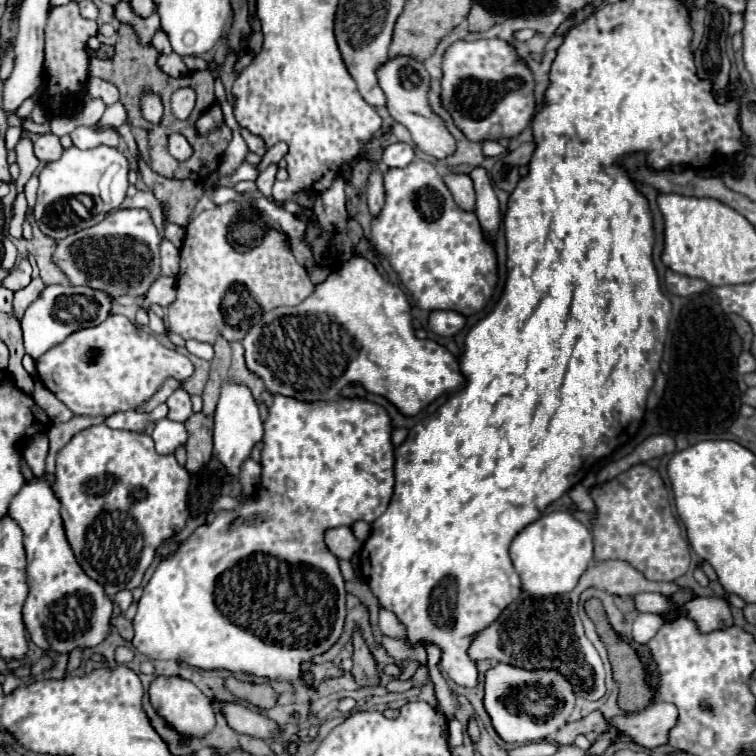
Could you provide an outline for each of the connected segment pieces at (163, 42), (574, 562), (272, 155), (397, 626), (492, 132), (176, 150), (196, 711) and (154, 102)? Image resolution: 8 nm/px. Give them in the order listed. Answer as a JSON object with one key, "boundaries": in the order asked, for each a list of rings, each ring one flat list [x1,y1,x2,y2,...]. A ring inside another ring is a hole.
{"boundaries":[[[159,29,155,33,152,43,160,54,170,54,170,42,168,36,162,31,162,29]],[[552,511,526,525,510,545,514,569,522,579,522,589,530,595,558,595,576,587,580,575,592,561,590,529,568,511]],[[276,143,274,147,270,147,270,149,266,149,266,153,262,155,262,161,256,165,258,167,258,171,262,173,262,171,266,171,272,163,278,163,284,155,286,155,286,151,288,151,288,147,286,147,286,143]],[[380,609,378,627,380,627,382,635,398,639,398,641,404,641,404,623,400,623,400,619,396,619,396,615,392,615,392,611]],[[456,41,444,55,442,71,442,101,468,139,510,139,532,121,536,111,534,79,528,65,516,57,514,49,506,41]],[[170,135,170,139,168,139,168,151,178,161,186,161,192,155,192,147,188,145,188,141,182,135]],[[156,677,150,683,148,695,150,695,150,703,156,709,156,713,170,727,174,727,180,735,200,739,200,737,206,737,214,729,214,709,210,705,210,699,194,683,182,677]],[[144,95,142,97,142,113,148,121,158,123,162,117,162,103,156,95]]]}

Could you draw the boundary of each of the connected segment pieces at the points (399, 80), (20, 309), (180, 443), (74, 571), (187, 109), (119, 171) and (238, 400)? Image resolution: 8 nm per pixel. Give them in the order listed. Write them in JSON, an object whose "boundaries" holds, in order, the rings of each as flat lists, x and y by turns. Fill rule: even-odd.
{"boundaries":[[[396,57,390,59,386,65,382,65,378,69,378,83,382,87,382,91,386,93,386,109,390,111,390,115,402,123,414,143,418,145,420,151,436,157,436,159,446,159,450,155,454,155,456,151,456,139,450,135,446,123,442,117,438,117,430,105,430,75,424,69,422,63,410,59,410,57]],[[34,277,28,287,24,287,24,289,20,289,20,291,14,293,14,313,16,313,18,319,22,319,26,307,28,307,32,301,36,301,36,297,40,295,42,289,44,289,42,279,40,279,40,277]],[[160,419,156,423,152,439,154,439,156,451,160,455,172,455,172,453,176,453,178,447,184,447,188,443,188,431,184,431,184,423]],[[34,479,32,483,24,485,20,493,12,499,8,515,20,525,24,533,24,549,28,557,28,583,30,583,30,595,24,605,24,625,30,633,32,643,36,643,42,651,54,651,58,655,72,653,74,649,90,649,100,645,112,629,112,611,114,611,114,601,104,593,104,587,84,575,82,567,76,563,76,557,66,541,62,519,60,519,60,503,54,497,50,483,44,479]],[[176,91,172,95,172,111,178,119,186,119,192,113,196,101,196,93,194,91]],[[70,147,62,153,58,161,46,163,40,171,38,201,34,207,34,219,38,227,52,239,64,239,66,235,78,233,86,227,100,223,108,211,118,209,126,197,128,189,128,161,114,147,94,147,78,149],[80,195,90,195,92,207,80,201]],[[224,383,222,393,220,393,220,401,216,407,216,415,214,415,214,453,232,477,240,479,242,463,246,459,250,459,254,445,260,443,262,437,264,437,264,425,260,419,258,405,252,399,250,391,244,385]]]}

